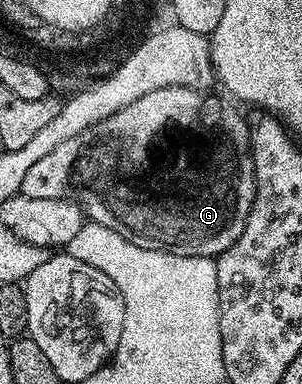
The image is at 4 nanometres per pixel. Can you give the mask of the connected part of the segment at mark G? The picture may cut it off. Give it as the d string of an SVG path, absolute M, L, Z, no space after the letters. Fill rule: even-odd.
M170 86L169 88L157 88L149 92L149 96L141 96L141 100L133 100L125 108L113 112L107 120L101 120L81 136L73 136L73 140L65 140L65 144L57 144L53 152L46 154L42 160L37 160L29 172L25 172L23 189L25 196L33 200L61 200L69 198L72 202L78 202L83 208L84 215L90 221L101 224L105 228L113 228L125 240L137 244L137 248L149 248L150 250L164 250L177 256L201 256L202 258L218 258L220 254L231 247L241 236L241 232L247 223L247 217L251 211L251 205L255 199L255 169L251 159L251 144L249 141L248 123L243 123L243 118L230 106L230 101L222 102L217 95L212 92L194 90L184 86Z

